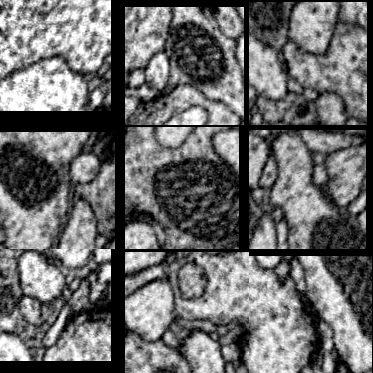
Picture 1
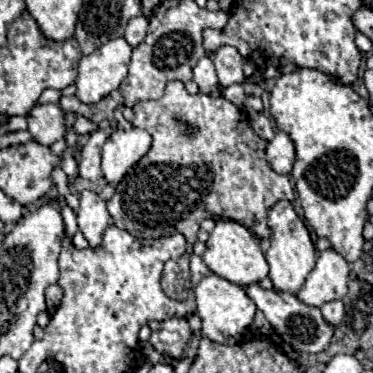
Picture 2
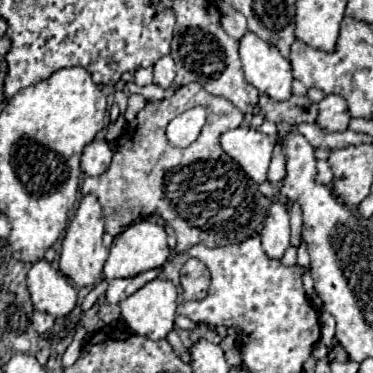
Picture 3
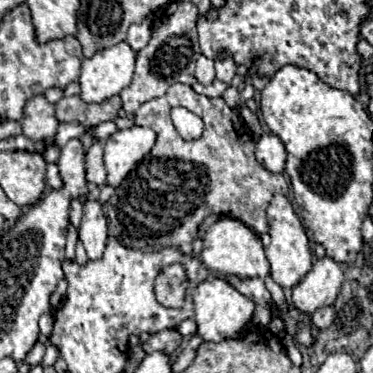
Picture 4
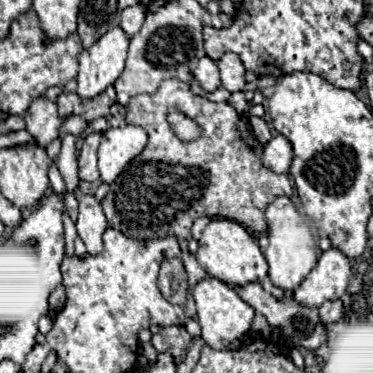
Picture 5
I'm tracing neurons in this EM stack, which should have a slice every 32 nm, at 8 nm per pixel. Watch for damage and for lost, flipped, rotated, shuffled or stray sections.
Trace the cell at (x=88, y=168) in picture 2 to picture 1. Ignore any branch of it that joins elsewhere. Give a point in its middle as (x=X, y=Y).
(x=269, y=175)

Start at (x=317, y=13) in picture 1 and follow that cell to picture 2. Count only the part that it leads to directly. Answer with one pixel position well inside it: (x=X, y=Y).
(x=55, y=4)

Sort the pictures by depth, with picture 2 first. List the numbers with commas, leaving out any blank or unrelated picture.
2, 5, 4, 3, 1

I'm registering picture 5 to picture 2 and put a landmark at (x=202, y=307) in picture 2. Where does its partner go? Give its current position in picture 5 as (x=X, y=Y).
(x=201, y=312)

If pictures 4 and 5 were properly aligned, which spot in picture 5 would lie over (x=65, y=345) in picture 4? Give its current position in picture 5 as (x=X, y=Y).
(x=68, y=346)

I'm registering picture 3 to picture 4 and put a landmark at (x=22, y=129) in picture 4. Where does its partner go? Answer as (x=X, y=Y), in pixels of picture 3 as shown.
(x=347, y=125)

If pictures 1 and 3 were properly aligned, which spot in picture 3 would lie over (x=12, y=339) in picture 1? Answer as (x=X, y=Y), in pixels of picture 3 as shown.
(x=28, y=361)

